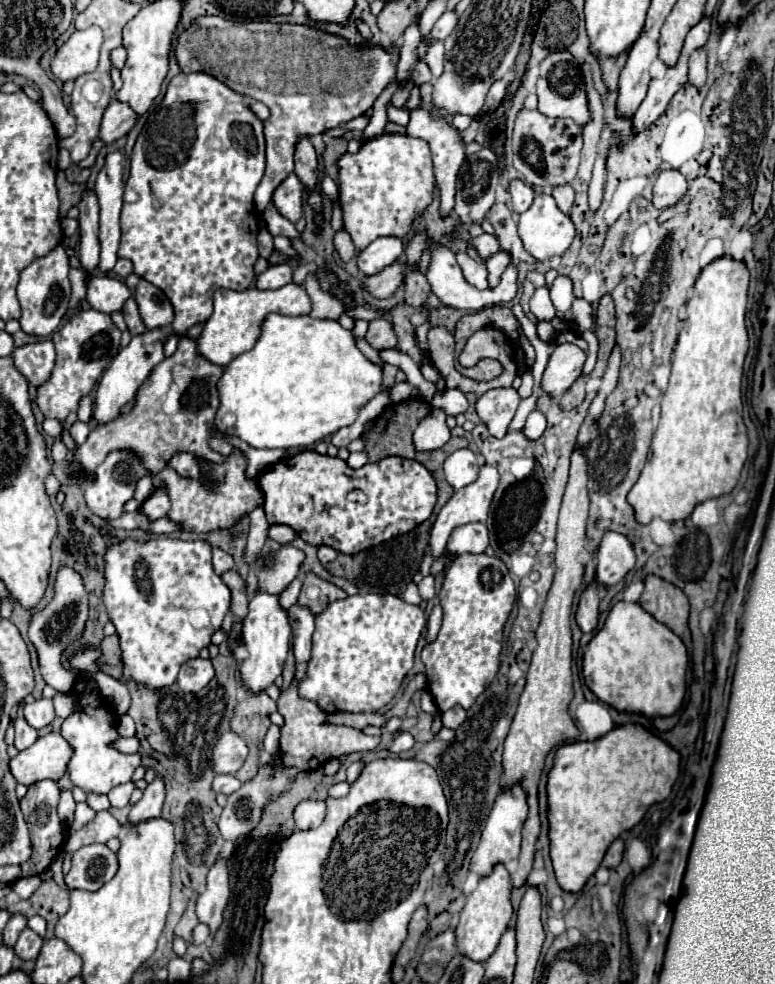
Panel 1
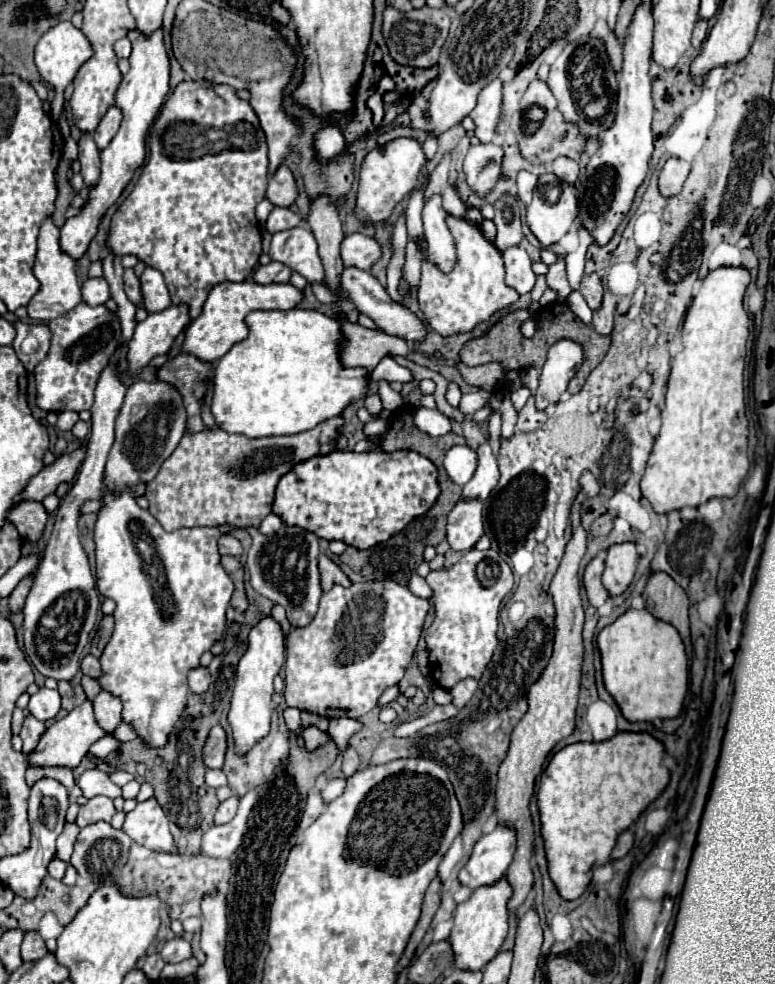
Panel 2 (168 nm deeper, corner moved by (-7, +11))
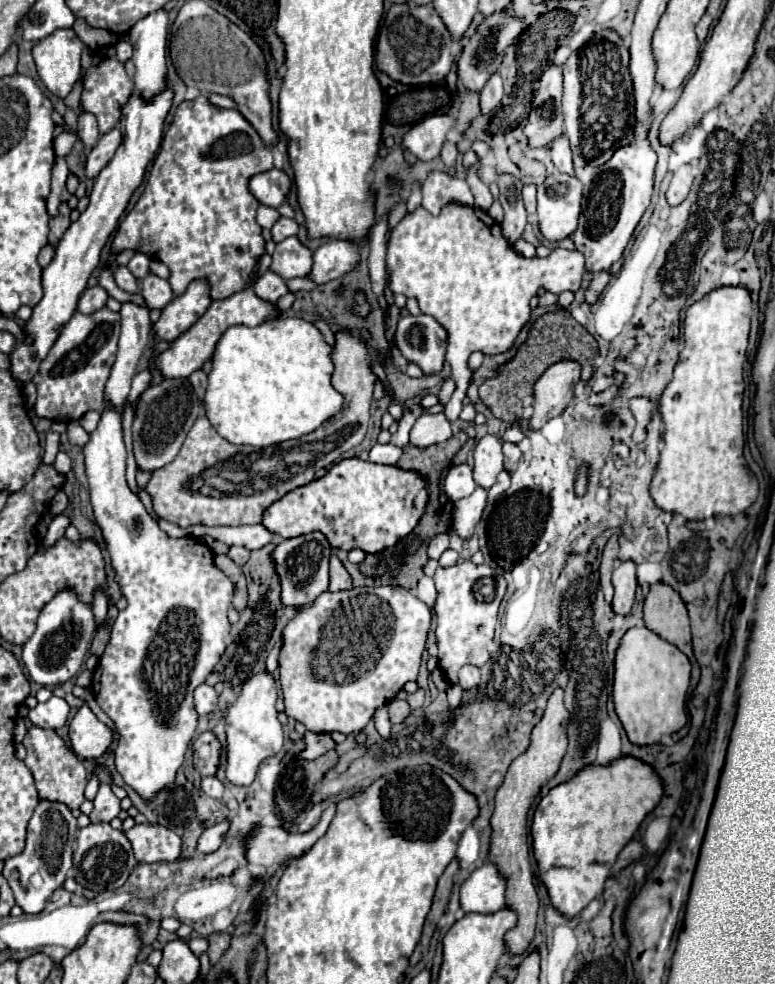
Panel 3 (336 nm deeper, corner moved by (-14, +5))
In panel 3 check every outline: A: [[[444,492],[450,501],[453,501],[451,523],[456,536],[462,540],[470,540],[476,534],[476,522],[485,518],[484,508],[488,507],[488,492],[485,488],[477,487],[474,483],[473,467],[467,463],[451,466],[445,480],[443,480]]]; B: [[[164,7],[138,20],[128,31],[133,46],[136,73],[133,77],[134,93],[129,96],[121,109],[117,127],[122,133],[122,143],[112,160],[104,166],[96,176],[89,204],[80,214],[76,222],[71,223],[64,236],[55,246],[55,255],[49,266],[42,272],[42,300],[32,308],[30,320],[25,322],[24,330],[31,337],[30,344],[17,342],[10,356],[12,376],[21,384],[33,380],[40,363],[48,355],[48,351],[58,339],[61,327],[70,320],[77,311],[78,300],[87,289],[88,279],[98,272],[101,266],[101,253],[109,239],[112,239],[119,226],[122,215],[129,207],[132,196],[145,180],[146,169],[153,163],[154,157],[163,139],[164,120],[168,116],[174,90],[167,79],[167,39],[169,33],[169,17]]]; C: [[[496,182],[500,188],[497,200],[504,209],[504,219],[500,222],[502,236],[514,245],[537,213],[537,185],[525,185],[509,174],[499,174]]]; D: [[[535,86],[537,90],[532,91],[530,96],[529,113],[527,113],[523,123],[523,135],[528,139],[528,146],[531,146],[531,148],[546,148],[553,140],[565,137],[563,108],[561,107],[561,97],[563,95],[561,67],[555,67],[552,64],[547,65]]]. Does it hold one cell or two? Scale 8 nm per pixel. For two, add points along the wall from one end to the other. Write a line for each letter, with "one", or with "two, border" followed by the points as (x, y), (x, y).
A: two, border (477, 487), (467, 496), (453, 502)
B: two, border (167, 79), (162, 89), (147, 97), (140, 93), (134, 93)
C: two, border (524, 184), (521, 189), (521, 196), (526, 213), (530, 217)
D: one

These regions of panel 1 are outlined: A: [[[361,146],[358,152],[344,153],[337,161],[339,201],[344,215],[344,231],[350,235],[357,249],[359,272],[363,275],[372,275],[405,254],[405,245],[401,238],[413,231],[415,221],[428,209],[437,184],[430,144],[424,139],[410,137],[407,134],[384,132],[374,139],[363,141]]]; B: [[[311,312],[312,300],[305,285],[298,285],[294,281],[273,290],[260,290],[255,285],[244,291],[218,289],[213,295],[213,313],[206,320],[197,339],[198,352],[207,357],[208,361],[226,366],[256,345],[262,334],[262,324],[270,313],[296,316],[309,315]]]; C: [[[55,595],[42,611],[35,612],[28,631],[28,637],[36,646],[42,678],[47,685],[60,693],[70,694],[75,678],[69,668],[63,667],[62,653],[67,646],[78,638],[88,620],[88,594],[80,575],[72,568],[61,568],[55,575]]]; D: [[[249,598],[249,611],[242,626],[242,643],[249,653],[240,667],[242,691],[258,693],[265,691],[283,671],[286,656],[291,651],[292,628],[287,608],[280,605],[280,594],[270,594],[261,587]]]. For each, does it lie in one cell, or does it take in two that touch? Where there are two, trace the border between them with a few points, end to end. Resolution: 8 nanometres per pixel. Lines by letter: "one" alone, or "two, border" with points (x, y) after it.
A: two, border (401, 237), (392, 235), (378, 236), (357, 252)
B: one
C: one
D: one

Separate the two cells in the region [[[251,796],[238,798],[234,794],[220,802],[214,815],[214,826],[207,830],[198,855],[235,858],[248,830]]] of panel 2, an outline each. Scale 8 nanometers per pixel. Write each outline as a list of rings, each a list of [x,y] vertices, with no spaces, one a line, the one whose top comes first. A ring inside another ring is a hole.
[[[234,794],[227,800],[220,802],[214,815],[214,826],[227,824],[236,815],[238,810],[239,798]]]
[[[251,796],[239,799],[238,810],[227,824],[212,826],[204,834],[198,855],[235,858],[248,830]]]

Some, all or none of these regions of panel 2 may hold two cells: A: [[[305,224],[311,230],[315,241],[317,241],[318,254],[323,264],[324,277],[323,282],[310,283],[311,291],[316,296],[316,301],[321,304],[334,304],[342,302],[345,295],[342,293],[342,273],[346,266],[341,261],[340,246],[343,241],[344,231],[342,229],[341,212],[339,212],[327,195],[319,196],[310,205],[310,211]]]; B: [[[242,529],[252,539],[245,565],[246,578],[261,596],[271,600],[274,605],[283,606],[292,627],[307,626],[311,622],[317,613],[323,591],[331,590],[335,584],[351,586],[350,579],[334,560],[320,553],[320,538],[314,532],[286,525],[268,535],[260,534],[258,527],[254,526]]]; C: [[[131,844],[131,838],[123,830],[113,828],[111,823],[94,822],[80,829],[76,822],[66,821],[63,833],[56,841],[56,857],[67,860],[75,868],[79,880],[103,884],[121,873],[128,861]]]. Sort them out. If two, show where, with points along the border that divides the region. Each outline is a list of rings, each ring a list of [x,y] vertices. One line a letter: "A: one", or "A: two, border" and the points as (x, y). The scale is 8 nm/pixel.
A: two, border (321, 283), (333, 294), (342, 294)
B: two, border (320, 553), (317, 556), (317, 568), (319, 583), (324, 590)
C: two, border (80, 829), (77, 832), (73, 848), (67, 860)

